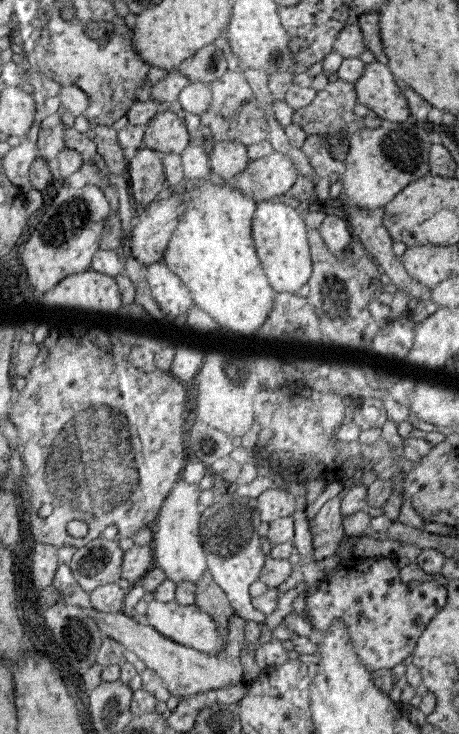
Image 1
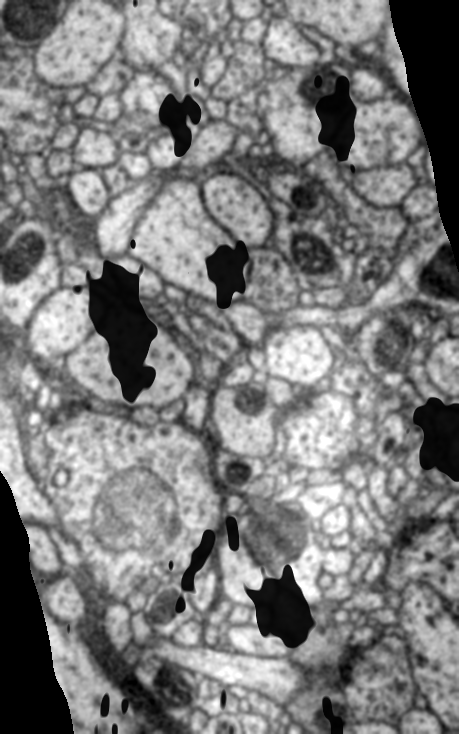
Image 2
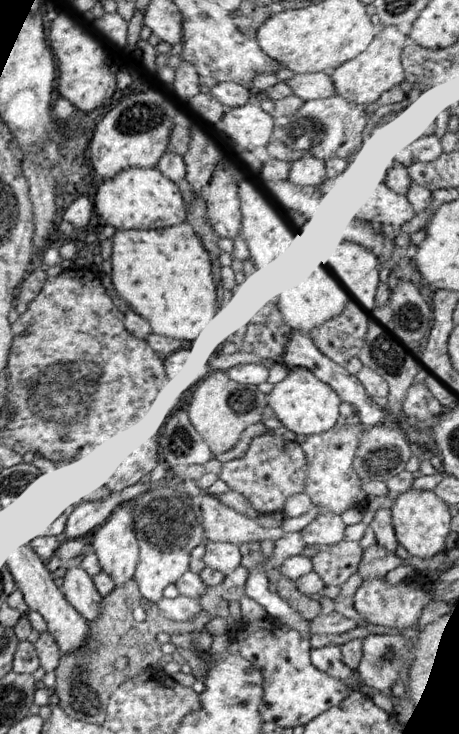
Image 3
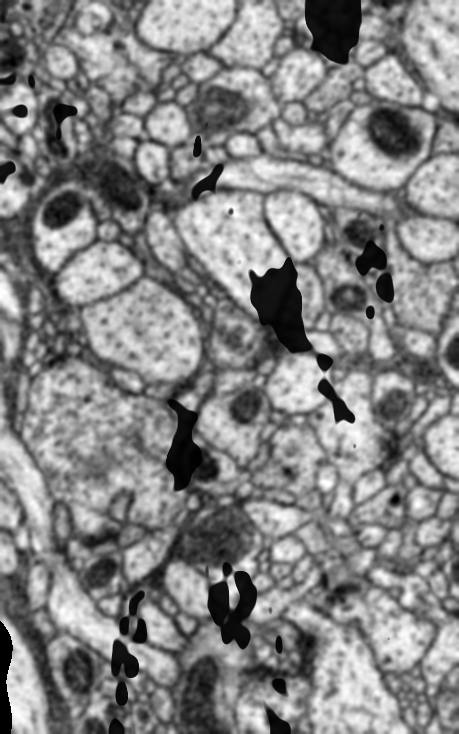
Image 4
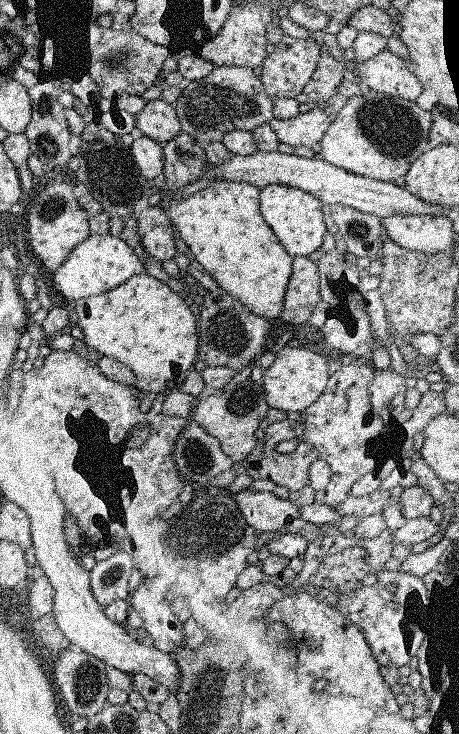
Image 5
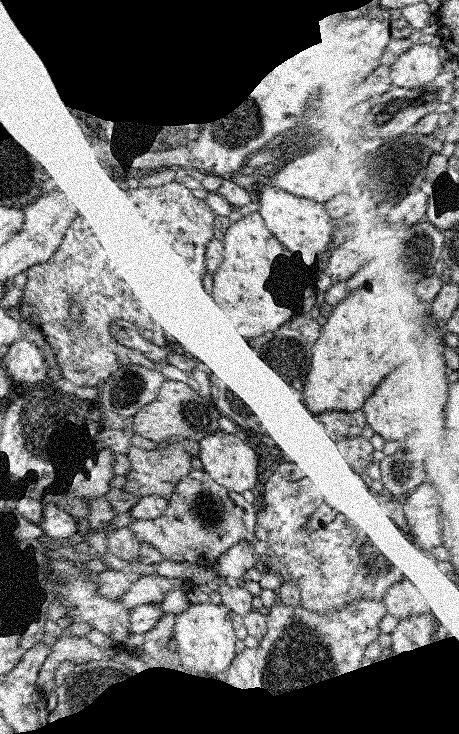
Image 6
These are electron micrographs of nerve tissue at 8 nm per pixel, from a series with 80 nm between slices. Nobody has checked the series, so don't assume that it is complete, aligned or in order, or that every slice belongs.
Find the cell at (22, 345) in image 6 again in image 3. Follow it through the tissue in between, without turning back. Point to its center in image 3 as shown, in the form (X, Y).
(85, 517)

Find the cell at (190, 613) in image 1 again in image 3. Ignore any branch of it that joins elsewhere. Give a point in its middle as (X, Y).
(78, 587)

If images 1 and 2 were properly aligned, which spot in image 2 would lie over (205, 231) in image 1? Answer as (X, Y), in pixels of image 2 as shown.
(159, 220)

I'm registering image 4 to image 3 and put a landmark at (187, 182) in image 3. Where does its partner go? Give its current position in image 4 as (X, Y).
(127, 239)

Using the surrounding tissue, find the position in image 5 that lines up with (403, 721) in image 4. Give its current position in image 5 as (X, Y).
(397, 715)

